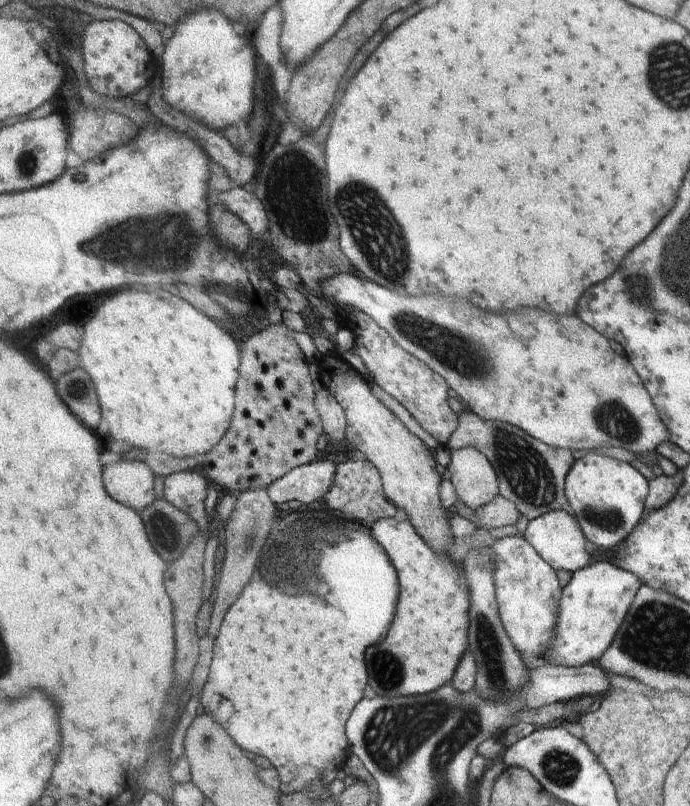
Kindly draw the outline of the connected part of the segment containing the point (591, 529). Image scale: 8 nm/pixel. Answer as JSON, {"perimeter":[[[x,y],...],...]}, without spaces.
{"perimeter":[[[589,452],[579,455],[576,459],[574,467],[566,478],[566,497],[570,500],[571,506],[573,507],[575,518],[578,521],[578,525],[582,528],[584,535],[588,538],[590,543],[596,544],[599,549],[609,549],[613,551],[616,549],[626,536],[631,534],[634,530],[634,526],[642,519],[643,513],[646,510],[646,500],[648,492],[650,491],[650,482],[646,476],[643,476],[642,472],[635,470],[635,467],[628,462],[617,460],[613,457],[605,456],[601,453]]]}

